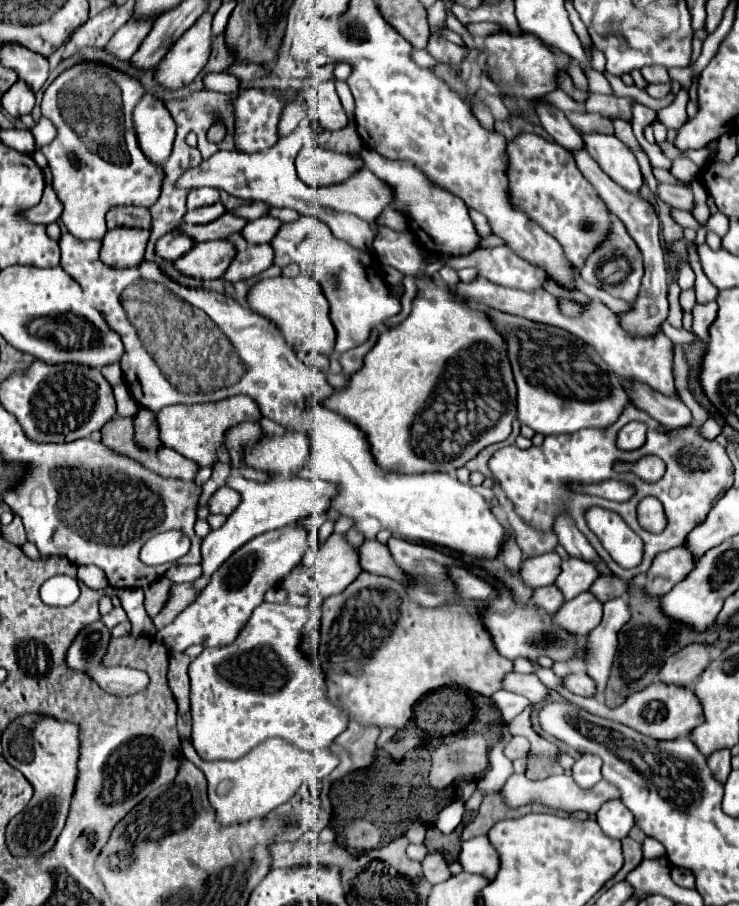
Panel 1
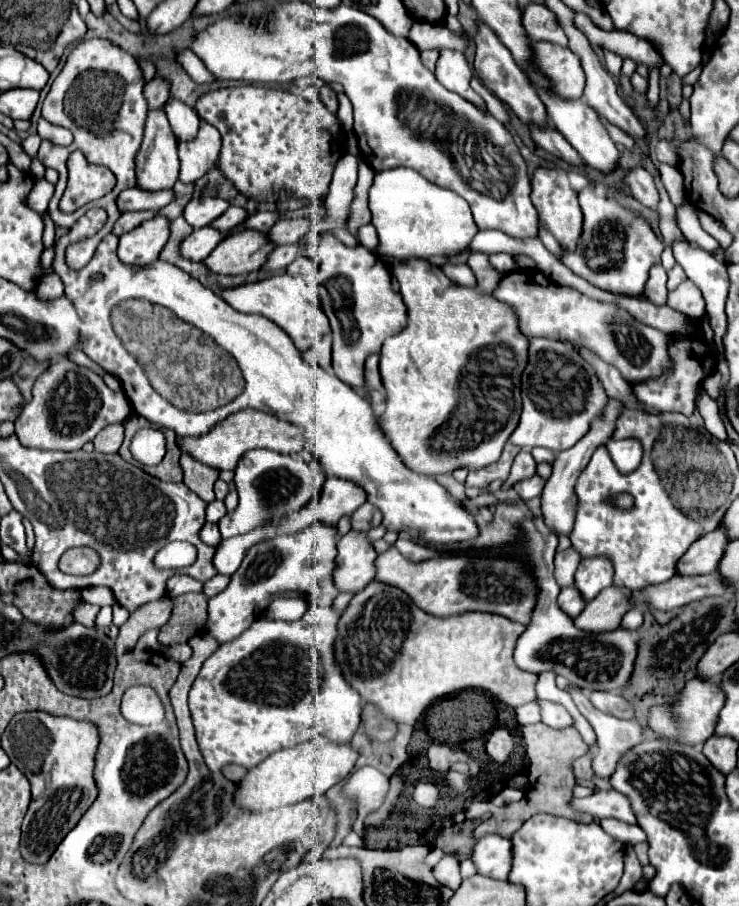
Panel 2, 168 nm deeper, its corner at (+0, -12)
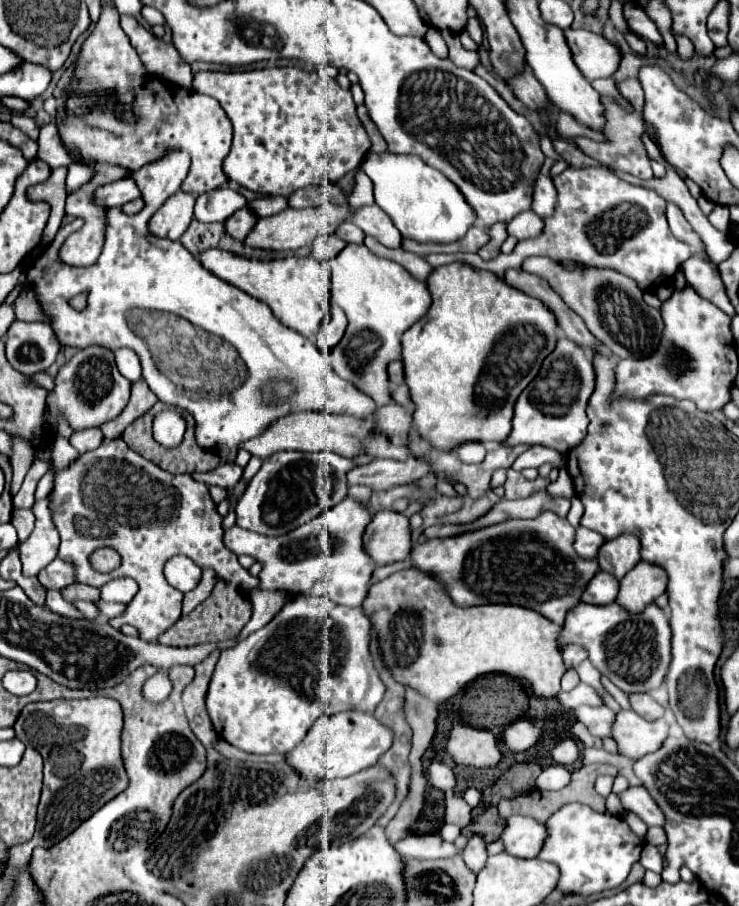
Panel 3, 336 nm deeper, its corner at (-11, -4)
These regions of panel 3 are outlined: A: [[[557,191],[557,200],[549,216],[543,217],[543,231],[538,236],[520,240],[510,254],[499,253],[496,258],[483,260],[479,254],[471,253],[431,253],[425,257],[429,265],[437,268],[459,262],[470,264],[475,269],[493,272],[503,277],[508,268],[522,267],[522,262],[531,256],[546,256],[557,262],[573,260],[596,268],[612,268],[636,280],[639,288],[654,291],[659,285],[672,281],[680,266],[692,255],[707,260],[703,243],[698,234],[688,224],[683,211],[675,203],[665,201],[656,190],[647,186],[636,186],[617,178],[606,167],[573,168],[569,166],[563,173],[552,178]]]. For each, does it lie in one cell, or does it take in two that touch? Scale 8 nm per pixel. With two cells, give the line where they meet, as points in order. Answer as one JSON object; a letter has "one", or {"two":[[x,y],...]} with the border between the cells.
{"A":{"two":[[666,201],[665,217],[670,231],[676,238],[681,239],[690,246],[692,254]]}}

